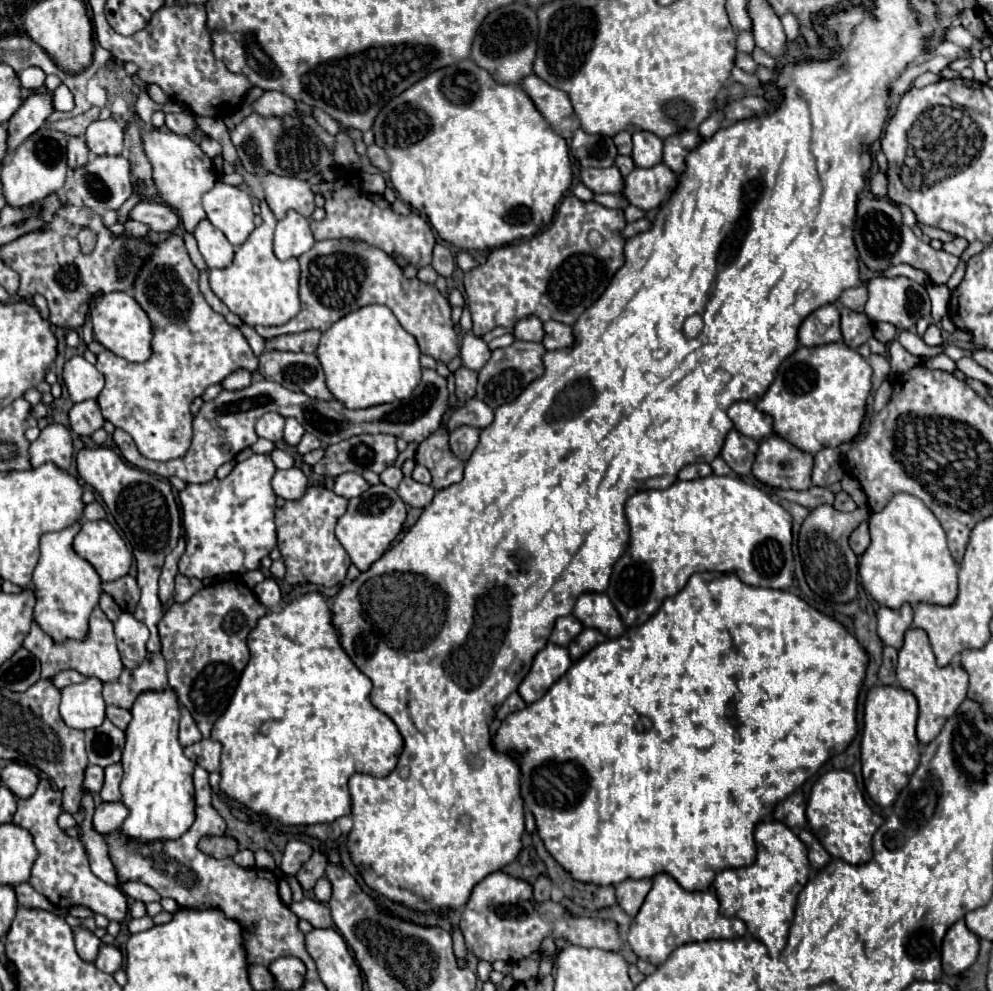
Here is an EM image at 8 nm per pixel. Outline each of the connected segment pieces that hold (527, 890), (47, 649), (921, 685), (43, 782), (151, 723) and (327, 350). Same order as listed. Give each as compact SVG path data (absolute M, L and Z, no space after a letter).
M494 872L478 882L466 902L460 916L460 930L464 934L468 950L486 962L518 962L540 948L544 936L564 936L572 944L602 950L620 950L622 940L618 936L616 924L594 918L574 918L560 904L548 900L534 904L532 886L524 880L516 880L504 872Z
M94 608L92 616L90 616L90 628L88 628L84 640L54 642L36 622L32 622L30 632L24 638L22 646L40 660L42 678L50 678L62 670L76 670L82 676L94 676L102 682L114 682L114 680L118 680L118 676L122 672L122 662L120 662L120 654L116 650L116 636L112 630L112 622L106 618L106 614L100 608Z
M910 626L904 634L904 644L898 650L898 666L896 666L896 678L902 688L910 690L920 706L918 714L918 726L916 734L922 744L928 744L938 736L938 728L942 728L942 720L966 700L968 692L968 674L960 664L948 664L948 666L938 666L928 642L928 634L922 628Z
M40 778L38 790L30 798L18 798L18 810L12 822L26 828L32 834L34 846L38 850L38 858L30 874L30 884L34 884L36 890L42 892L54 906L66 910L74 904L86 906L94 914L102 914L108 920L124 922L128 916L126 896L120 892L120 888L110 886L92 874L80 840L66 836L64 830L58 826L60 812L62 812L62 792L56 786L52 786L52 782L48 782L46 778Z
M144 692L138 696L138 700L132 706L132 722L126 730L126 746L122 750L122 766L124 776L120 782L120 794L122 804L128 808L128 818L120 826L120 834L126 838L132 838L136 842L154 842L154 840L176 840L196 820L196 802L194 802L194 784L192 784L192 772L194 764L184 756L182 746L178 742L178 698L174 692Z
M380 304L358 308L334 322L320 338L316 356L322 364L326 386L346 408L370 408L412 394L420 380L420 350L390 312Z

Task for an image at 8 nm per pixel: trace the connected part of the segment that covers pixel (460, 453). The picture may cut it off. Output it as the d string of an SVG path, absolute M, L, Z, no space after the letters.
M462 426L454 432L450 432L450 450L454 452L454 456L462 462L466 462L470 458L470 454L474 452L476 444L478 444L478 436L480 430L472 428L472 426Z

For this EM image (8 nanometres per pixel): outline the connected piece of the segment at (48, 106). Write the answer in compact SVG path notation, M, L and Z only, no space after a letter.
M34 92L28 96L18 112L8 120L8 150L16 150L30 134L34 134L40 126L44 126L46 118L54 110L48 92Z

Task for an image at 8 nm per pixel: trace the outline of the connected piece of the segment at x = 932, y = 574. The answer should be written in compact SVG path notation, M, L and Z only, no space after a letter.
M894 494L892 500L868 518L870 546L860 560L860 578L864 590L888 608L900 608L904 602L930 602L948 606L958 594L958 564L954 562L946 534L938 518L910 494Z

